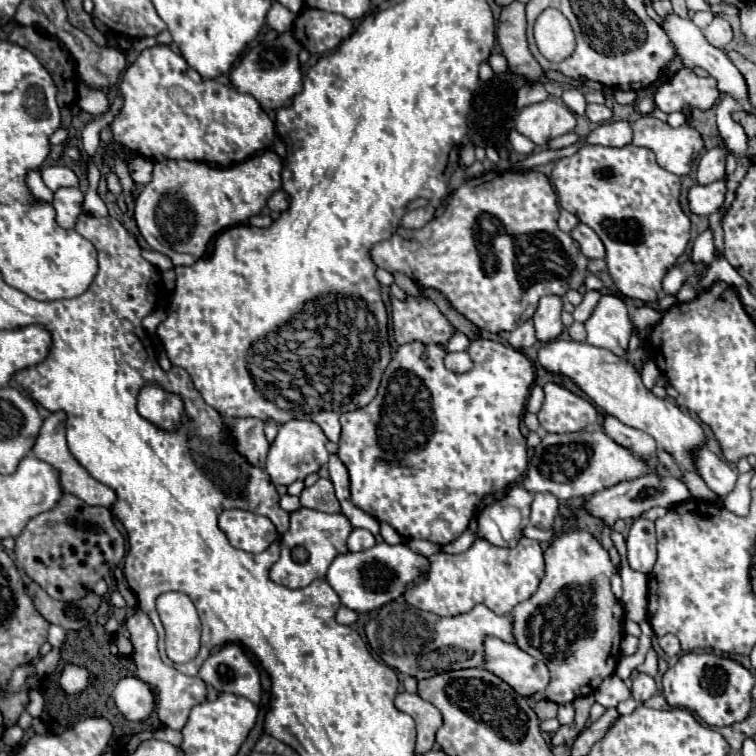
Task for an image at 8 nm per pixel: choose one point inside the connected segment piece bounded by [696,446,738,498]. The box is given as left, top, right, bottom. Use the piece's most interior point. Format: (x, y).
(720, 477)

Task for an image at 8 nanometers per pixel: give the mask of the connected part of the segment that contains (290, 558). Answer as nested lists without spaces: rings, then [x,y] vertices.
[[[298,508],[290,514],[290,528],[280,536],[280,548],[282,556],[280,560],[270,568],[270,578],[286,588],[304,588],[312,580],[324,578],[324,572],[328,570],[328,564],[338,554],[348,552],[346,540],[354,526],[344,514],[326,514],[326,512],[312,512],[310,508]]]

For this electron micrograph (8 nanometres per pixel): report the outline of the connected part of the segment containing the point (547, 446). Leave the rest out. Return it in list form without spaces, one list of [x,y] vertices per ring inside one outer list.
[[[602,428],[586,432],[570,432],[570,434],[544,434],[542,442],[534,448],[534,456],[528,464],[524,476],[524,488],[532,494],[536,492],[552,492],[558,500],[570,498],[586,498],[604,488],[612,488],[620,480],[636,480],[646,474],[662,474],[662,466],[652,466],[650,460],[640,456],[632,456],[628,448],[616,444]]]

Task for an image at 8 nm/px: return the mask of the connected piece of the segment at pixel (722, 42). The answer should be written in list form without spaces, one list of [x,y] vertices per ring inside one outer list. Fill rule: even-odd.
[[[716,14],[714,16],[714,20],[712,20],[712,24],[708,26],[708,28],[704,28],[704,36],[706,36],[706,40],[712,44],[712,46],[716,46],[716,48],[724,48],[730,40],[732,40],[732,26],[730,26],[730,22],[724,18],[724,16],[720,16],[720,14]]]

